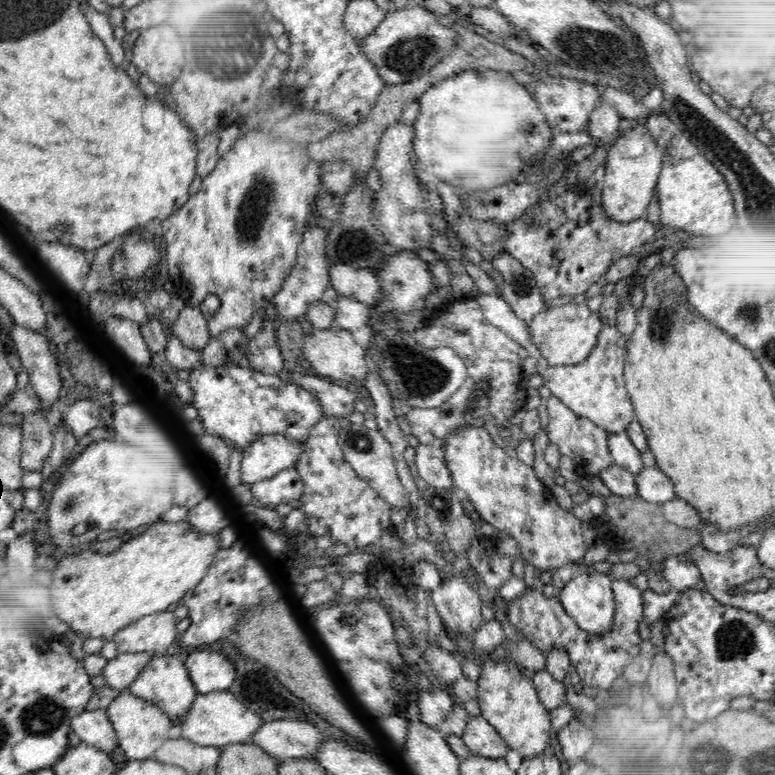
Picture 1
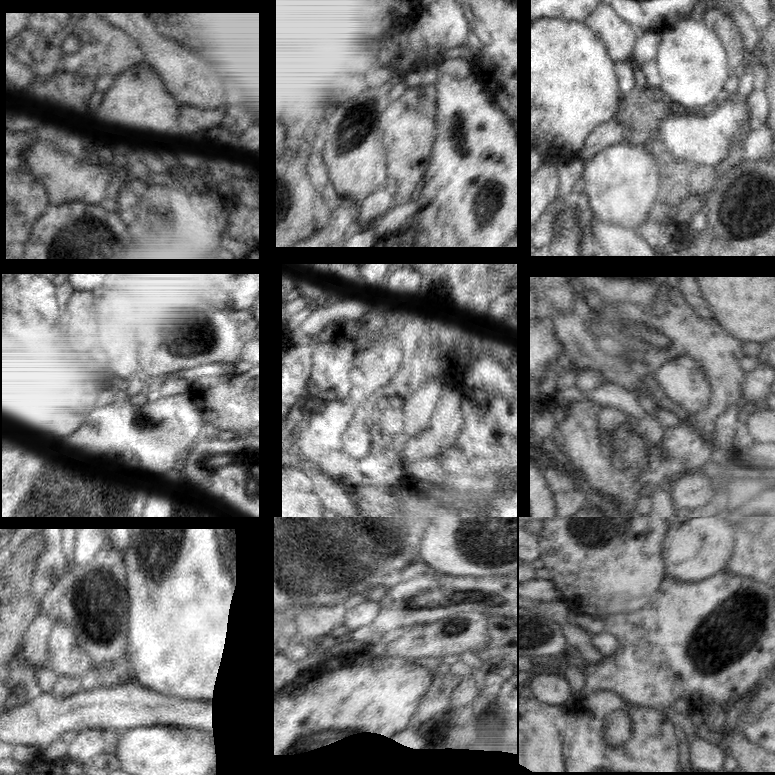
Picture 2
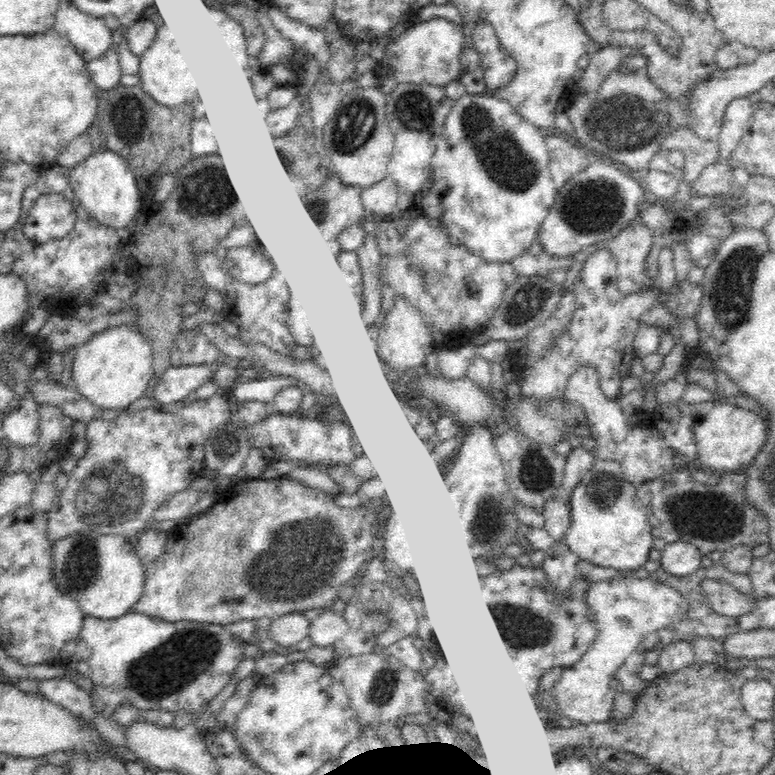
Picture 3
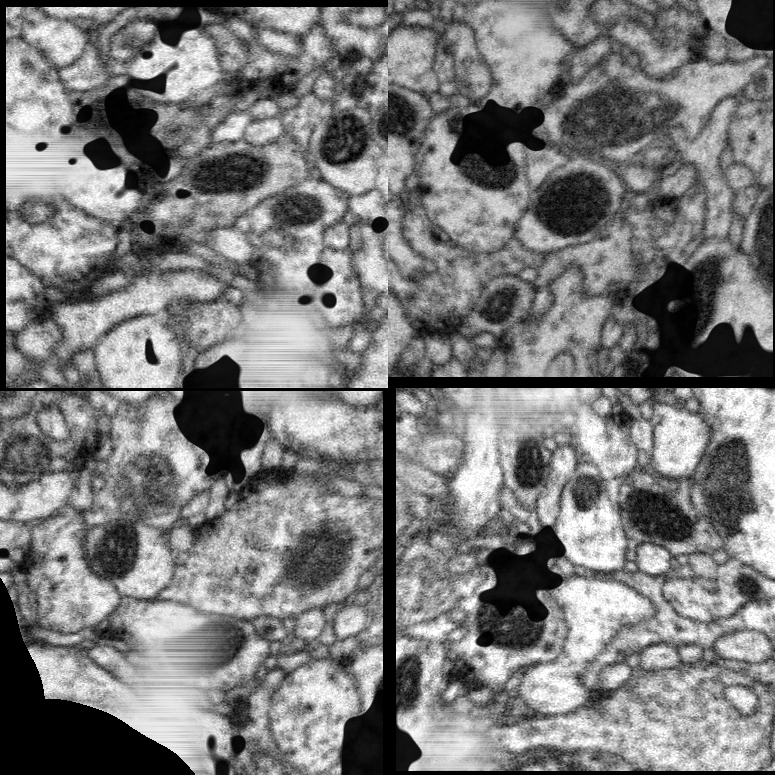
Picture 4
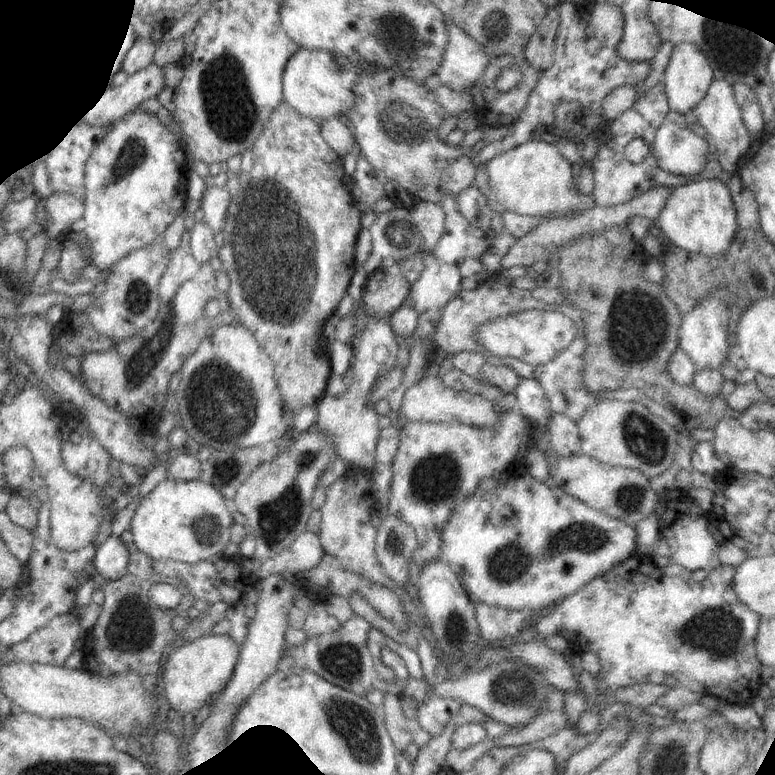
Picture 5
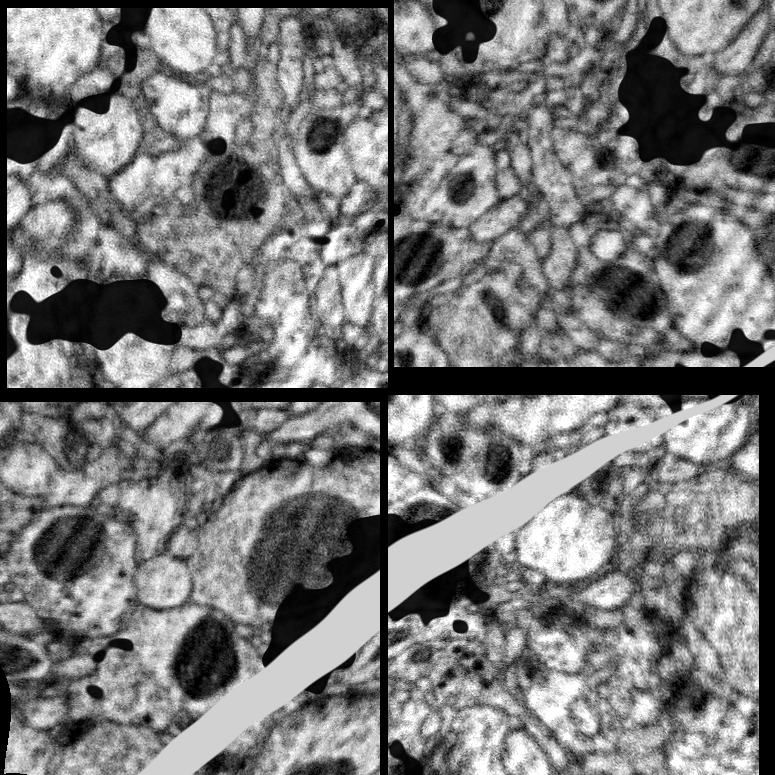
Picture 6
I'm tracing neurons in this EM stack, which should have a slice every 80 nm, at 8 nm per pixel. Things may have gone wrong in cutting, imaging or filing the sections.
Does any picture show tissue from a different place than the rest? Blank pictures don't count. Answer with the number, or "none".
1

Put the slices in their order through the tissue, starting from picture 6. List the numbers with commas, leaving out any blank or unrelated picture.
6, 2, 5, 3, 4

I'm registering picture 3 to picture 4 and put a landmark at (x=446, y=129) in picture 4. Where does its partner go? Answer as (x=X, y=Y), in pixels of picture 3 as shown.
(x=468, y=124)

